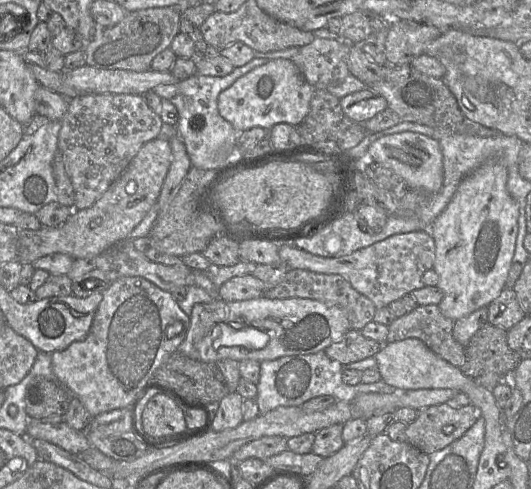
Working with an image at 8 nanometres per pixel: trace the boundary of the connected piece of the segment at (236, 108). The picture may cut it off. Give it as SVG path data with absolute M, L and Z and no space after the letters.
M283 58L272 59L241 76L229 88L223 90L218 96L218 110L220 115L239 133L253 127L270 130L279 123L297 126L305 119L309 112L314 91L315 88L305 81L293 61Z

